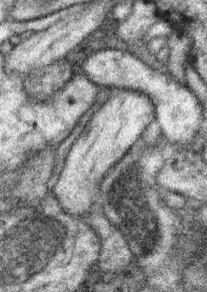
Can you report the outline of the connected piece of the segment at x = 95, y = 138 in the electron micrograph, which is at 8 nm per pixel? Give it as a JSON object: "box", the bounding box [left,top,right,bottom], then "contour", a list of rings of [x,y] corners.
{"box":[53,89,155,219],"contour":[[[118,89],[112,97],[92,116],[84,131],[69,149],[62,171],[56,176],[53,187],[54,197],[64,209],[63,213],[74,215],[80,219],[93,209],[96,195],[95,189],[100,187],[104,173],[135,145],[149,131],[155,120],[155,107],[151,97],[134,89]]]}

